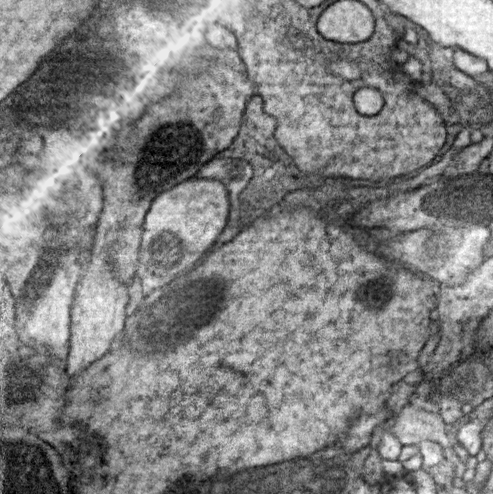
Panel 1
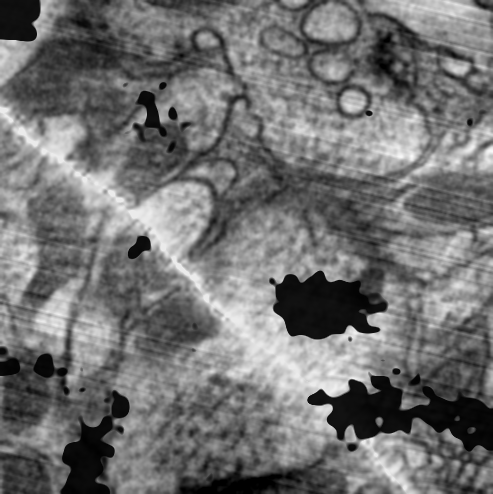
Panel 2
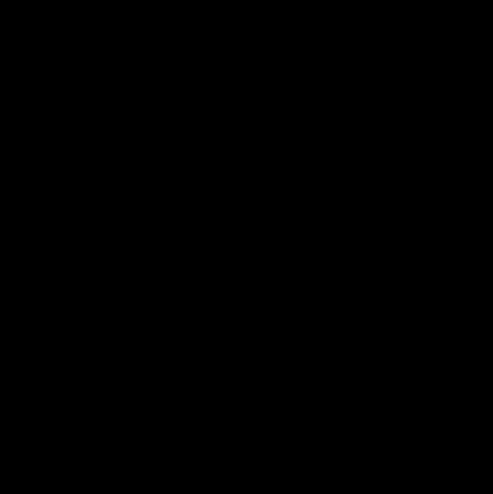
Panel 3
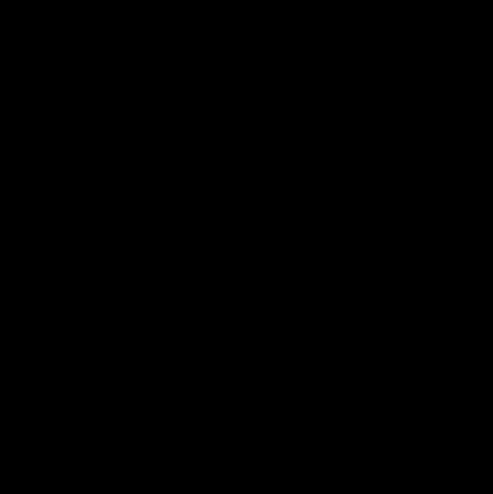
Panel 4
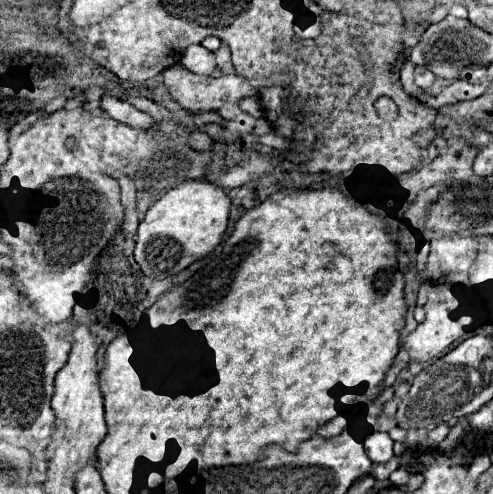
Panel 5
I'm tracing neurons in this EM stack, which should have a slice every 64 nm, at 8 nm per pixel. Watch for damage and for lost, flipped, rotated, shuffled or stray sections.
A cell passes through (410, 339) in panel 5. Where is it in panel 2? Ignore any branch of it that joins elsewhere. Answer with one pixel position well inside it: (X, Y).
(446, 305)

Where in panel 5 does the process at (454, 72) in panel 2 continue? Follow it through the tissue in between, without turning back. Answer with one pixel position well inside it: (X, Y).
(480, 76)

